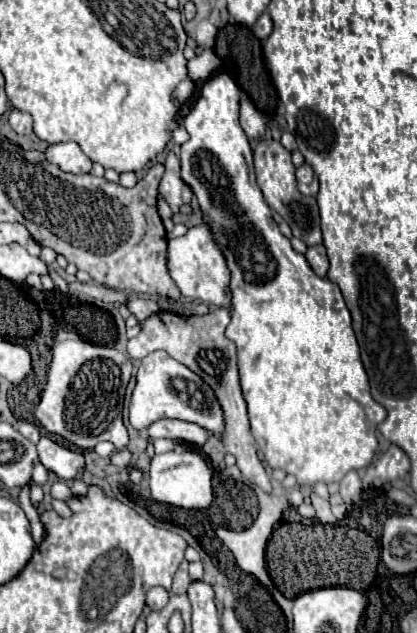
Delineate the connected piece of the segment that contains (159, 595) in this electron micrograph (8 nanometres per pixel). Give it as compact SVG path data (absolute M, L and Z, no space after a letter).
M161 586L151 588L151 590L147 592L147 596L145 596L145 602L147 602L147 606L149 606L151 610L163 608L163 606L167 604L167 600L169 600L169 592L167 592L165 588L161 588Z

